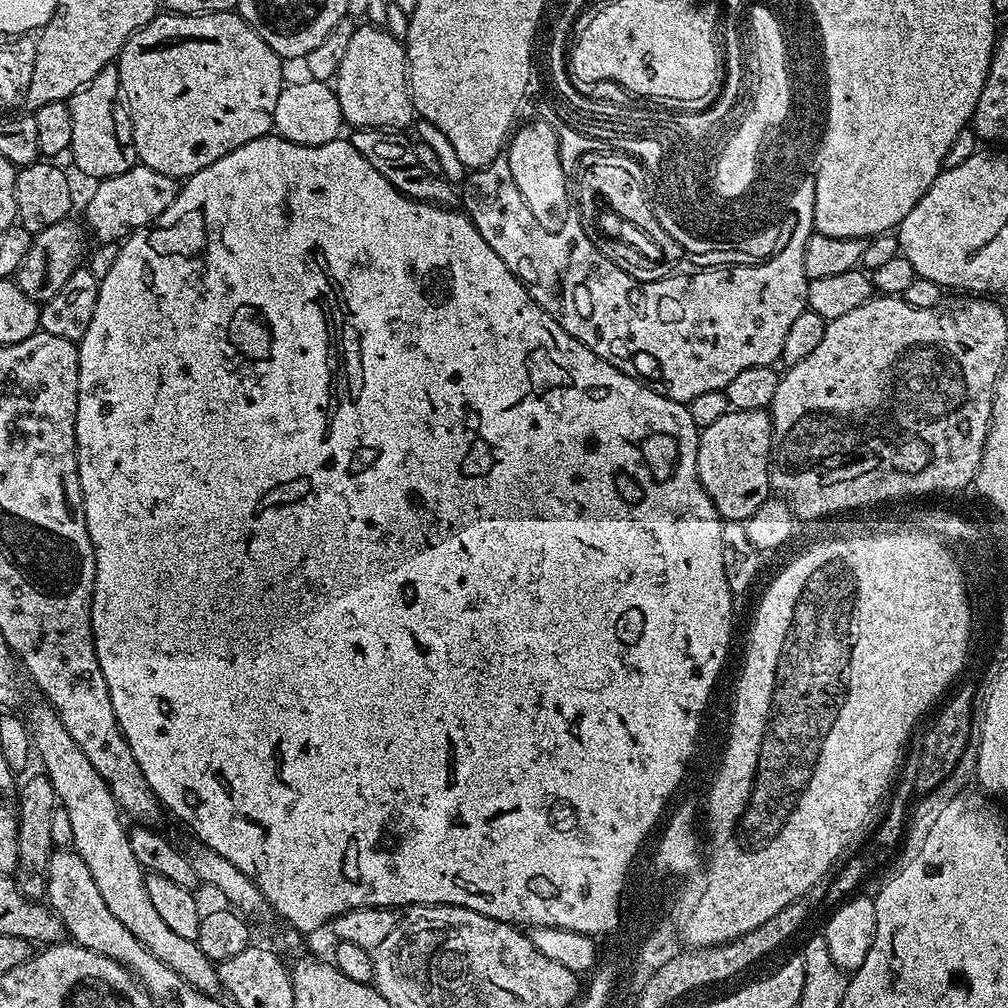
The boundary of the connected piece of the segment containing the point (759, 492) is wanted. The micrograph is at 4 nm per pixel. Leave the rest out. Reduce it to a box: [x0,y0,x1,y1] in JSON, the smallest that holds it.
[696,410,772,522]

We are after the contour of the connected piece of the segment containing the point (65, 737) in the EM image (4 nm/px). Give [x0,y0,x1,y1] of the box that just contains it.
[26,703,222,997]

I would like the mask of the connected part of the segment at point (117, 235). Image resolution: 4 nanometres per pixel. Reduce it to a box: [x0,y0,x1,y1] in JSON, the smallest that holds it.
[84,162,181,244]

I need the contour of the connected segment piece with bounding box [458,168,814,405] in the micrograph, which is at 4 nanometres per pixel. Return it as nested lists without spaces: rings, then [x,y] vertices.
[[[480,168],[471,169],[465,175],[458,188],[458,200],[461,205],[464,203],[462,205],[464,215],[471,220],[478,230],[478,234],[482,234],[482,238],[486,238],[486,246],[490,246],[490,250],[494,250],[494,254],[498,254],[498,258],[502,258],[502,262],[506,262],[508,269],[519,278],[521,284],[524,285],[524,289],[532,296],[532,300],[538,302],[538,306],[542,306],[542,310],[546,310],[546,314],[553,316],[558,322],[558,326],[562,326],[562,330],[566,330],[566,334],[570,334],[578,342],[582,342],[590,350],[594,350],[594,354],[598,354],[606,362],[610,362],[610,366],[622,370],[622,374],[626,374],[635,380],[641,380],[643,384],[653,388],[658,394],[662,394],[679,404],[688,405],[694,398],[698,398],[698,394],[710,394],[710,390],[723,390],[739,372],[750,366],[775,365],[780,360],[782,345],[786,343],[786,334],[790,331],[790,326],[796,321],[798,314],[806,311],[808,306],[809,279],[802,262],[802,254],[806,250],[806,238],[810,238],[813,234],[814,221],[807,210],[802,214],[800,228],[796,228],[796,236],[792,236],[787,251],[782,251],[776,256],[757,264],[717,266],[718,268],[712,268],[709,272],[696,272],[693,276],[672,276],[672,274],[668,274],[665,275],[663,280],[655,280],[644,284],[641,280],[630,278],[630,274],[626,274],[626,270],[618,270],[618,266],[614,266],[614,262],[610,262],[610,258],[603,256],[597,241],[588,236],[586,230],[582,230],[579,219],[575,219],[572,224],[572,232],[568,232],[568,236],[562,236],[559,232],[556,232],[556,238],[516,238],[516,232],[514,232],[516,228],[512,228],[512,224],[508,222],[508,216],[504,214],[504,212],[514,212],[516,208],[496,206],[496,186],[486,186],[484,184],[484,174],[480,174]]]

